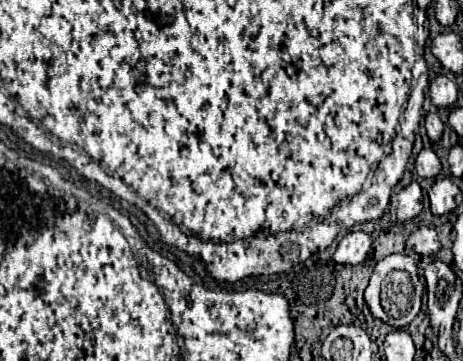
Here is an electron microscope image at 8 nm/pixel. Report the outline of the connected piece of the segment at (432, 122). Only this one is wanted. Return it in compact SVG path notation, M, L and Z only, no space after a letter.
M427 113L425 117L425 129L427 129L427 135L433 143L437 143L441 139L441 133L443 133L443 121L439 119L437 113Z

